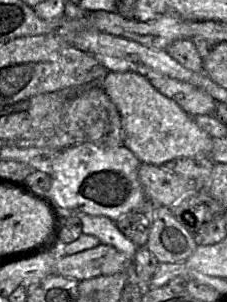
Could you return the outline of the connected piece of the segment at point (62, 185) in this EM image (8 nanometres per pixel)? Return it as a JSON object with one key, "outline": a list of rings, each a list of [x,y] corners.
{"outline":[[[76,144],[60,150],[54,158],[49,194],[62,211],[105,216],[115,222],[147,200],[138,177],[140,165],[140,160],[125,145]]]}

